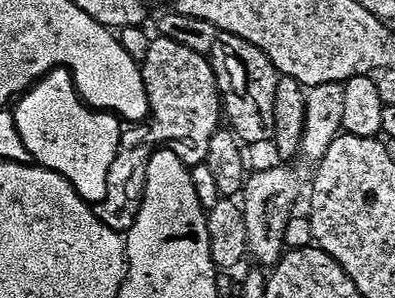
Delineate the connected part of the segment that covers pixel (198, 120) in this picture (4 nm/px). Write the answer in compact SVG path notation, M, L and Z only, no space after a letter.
M154 37L148 45L148 57L141 59L140 66L149 114L161 124L162 132L171 144L182 143L177 152L183 163L206 162L208 141L212 133L219 130L218 118L221 120L224 115L209 58L177 41Z

